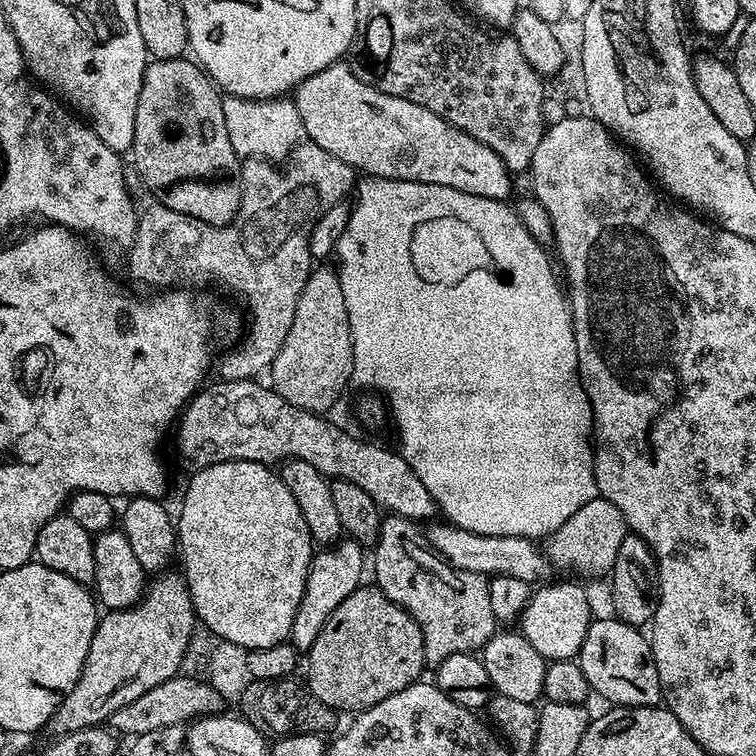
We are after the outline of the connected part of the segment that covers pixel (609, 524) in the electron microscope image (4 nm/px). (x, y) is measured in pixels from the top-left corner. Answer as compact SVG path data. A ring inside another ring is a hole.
M597 498L586 502L580 510L574 510L570 518L557 528L553 529L547 537L546 555L551 567L569 568L572 572L581 572L584 576L600 576L611 573L614 558L618 558L618 546L622 546L622 538L630 534L630 529L622 510L614 506L614 502Z

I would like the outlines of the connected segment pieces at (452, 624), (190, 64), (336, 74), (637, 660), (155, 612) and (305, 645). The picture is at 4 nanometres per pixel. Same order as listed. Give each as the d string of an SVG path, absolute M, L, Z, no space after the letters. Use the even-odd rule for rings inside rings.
M388 514L381 519L380 536L376 539L374 551L370 556L370 568L376 571L375 587L386 594L395 604L400 604L418 622L424 635L424 659L429 665L441 664L450 654L476 654L483 649L486 641L498 630L494 610L490 606L489 577L481 572L471 572L454 568L431 544L427 535L415 520L407 520L404 516Z
M188 58L152 60L144 71L138 115L134 118L130 160L132 164L140 160L135 175L145 185L168 184L176 176L200 176L200 172L228 168L235 153L226 134L221 93L208 73Z
M337 62L318 70L306 78L294 90L296 109L304 127L304 135L311 143L322 146L326 154L342 158L357 173L381 180L409 180L438 186L450 186L454 190L469 192L482 198L507 201L512 192L513 173L509 172L504 159L486 142L480 142L470 134L454 126L445 116L440 116L426 106L418 106L406 98L386 94L372 84L362 82L347 63Z
M593 619L586 630L586 638L580 647L578 663L586 682L593 693L596 692L607 703L621 708L650 708L662 700L658 670L654 666L652 645L649 637L644 636L635 624L622 619Z
M157 575L153 579L156 581L147 585L138 604L105 611L97 619L82 674L46 725L53 737L103 725L116 710L134 702L159 683L175 678L181 671L180 663L184 655L189 655L189 644L198 621L183 575L168 575Z
M344 538L339 542L324 546L312 557L312 564L306 574L306 586L302 590L302 602L298 602L298 610L294 614L290 643L297 653L307 654L314 646L314 638L322 634L322 626L326 626L326 618L338 610L338 602L342 598L350 598L354 590L361 587L366 572L366 548L359 541Z

